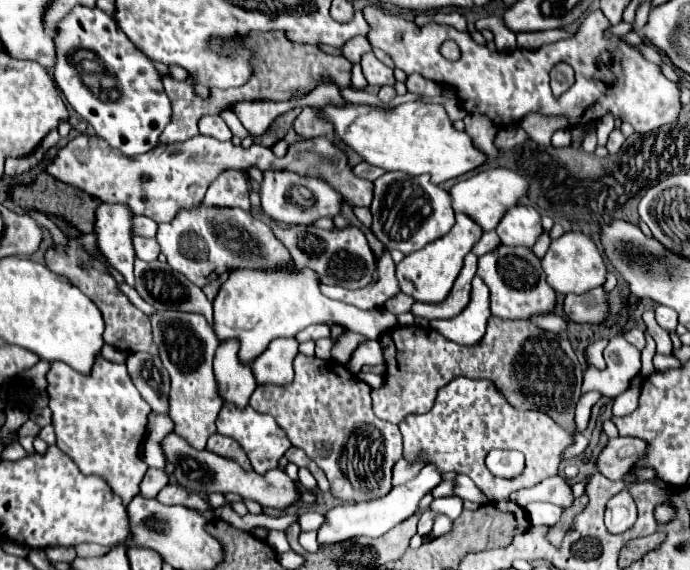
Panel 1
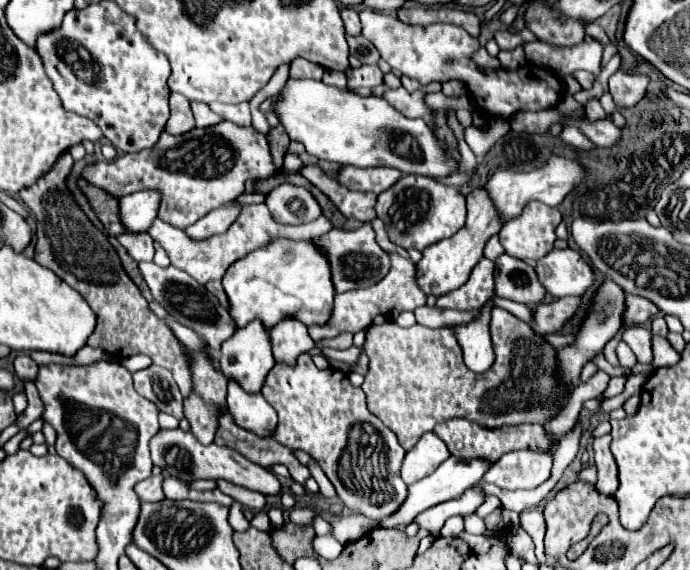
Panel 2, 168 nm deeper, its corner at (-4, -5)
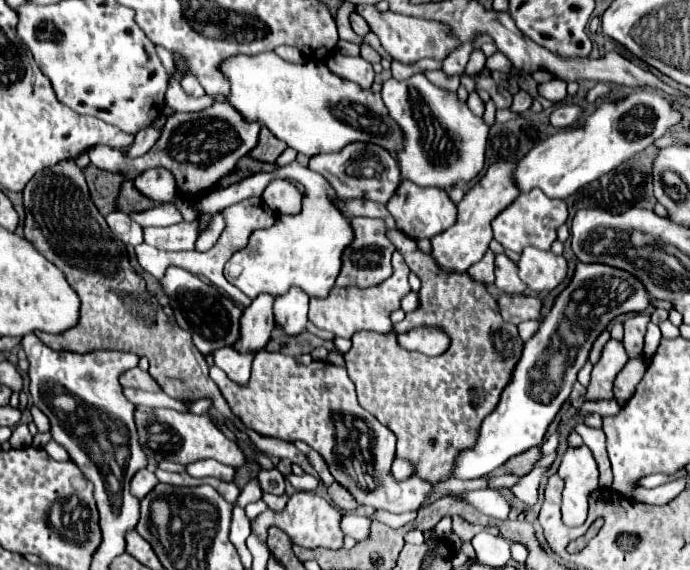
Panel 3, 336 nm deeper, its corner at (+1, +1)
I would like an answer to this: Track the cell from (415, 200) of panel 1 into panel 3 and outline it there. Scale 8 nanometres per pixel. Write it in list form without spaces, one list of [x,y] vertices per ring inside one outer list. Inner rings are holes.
[[[401,180],[401,186],[397,188],[397,194],[389,200],[387,208],[391,210],[397,228],[415,240],[433,238],[435,234],[453,226],[457,218],[457,206],[449,200],[449,194],[445,190],[437,190],[431,186],[429,188],[413,186],[413,182],[405,182],[405,180]]]

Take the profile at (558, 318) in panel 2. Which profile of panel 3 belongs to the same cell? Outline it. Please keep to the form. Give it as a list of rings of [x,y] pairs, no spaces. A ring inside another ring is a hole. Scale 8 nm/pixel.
[[[503,294],[499,300],[499,310],[505,322],[511,324],[519,324],[525,320],[539,320],[539,310],[541,310],[541,300],[539,298],[531,298],[531,296],[509,296]]]

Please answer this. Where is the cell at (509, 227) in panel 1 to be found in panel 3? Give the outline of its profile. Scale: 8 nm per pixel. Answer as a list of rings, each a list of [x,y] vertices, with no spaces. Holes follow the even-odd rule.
[[[529,190],[521,194],[513,204],[509,204],[503,212],[499,212],[491,226],[495,240],[513,252],[521,252],[527,246],[535,246],[539,250],[549,250],[551,244],[557,240],[557,228],[567,222],[567,204],[557,198],[549,198],[543,194],[543,190]]]

